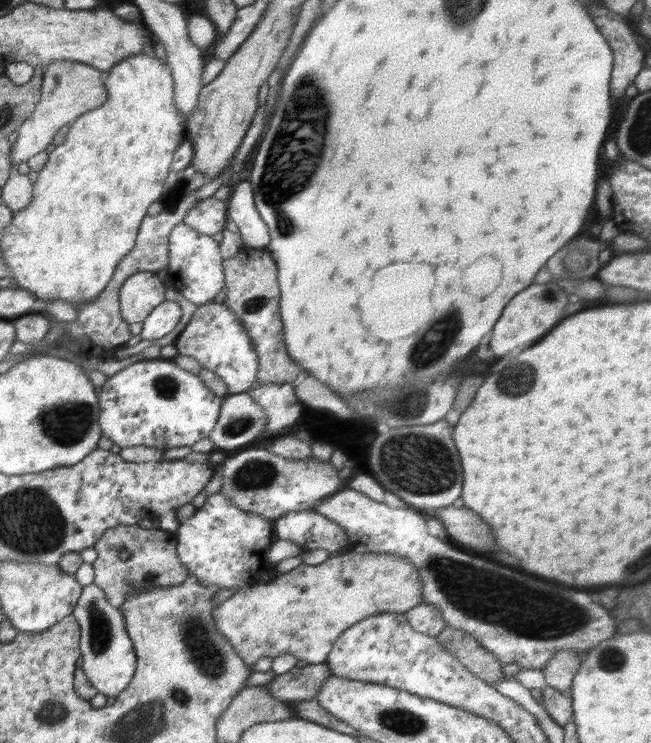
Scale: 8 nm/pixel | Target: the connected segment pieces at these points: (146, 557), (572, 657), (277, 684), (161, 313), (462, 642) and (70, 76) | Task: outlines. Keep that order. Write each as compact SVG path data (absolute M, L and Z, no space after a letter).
M128 524L108 528L93 546L97 552L97 558L92 563L95 572L93 584L102 589L108 602L118 609L126 602L128 594L177 586L189 574L188 567L181 563L176 553L176 544L176 533L160 528L144 529Z
M558 650L541 670L547 686L570 693L572 680L578 672L582 658L582 655L576 654L576 650Z
M324 663L306 665L304 668L294 667L284 674L276 675L266 684L266 689L276 699L289 702L312 700L318 696L320 688L328 680L331 669Z
M164 302L142 322L140 338L149 341L163 338L175 329L182 315L181 307L176 302Z
M447 626L435 638L444 650L458 658L462 666L478 676L480 680L494 684L506 677L503 670L501 671L501 666L503 667L504 664L494 654L482 648L472 634Z
M68 59L52 61L45 67L40 101L34 112L18 129L17 141L10 152L10 161L12 161L14 171L20 162L28 162L31 156L45 151L62 126L70 125L85 112L95 110L108 101L108 89L104 87L105 76L106 72L94 65Z

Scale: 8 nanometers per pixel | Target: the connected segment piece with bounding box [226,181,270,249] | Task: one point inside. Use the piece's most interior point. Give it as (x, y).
(241, 209)

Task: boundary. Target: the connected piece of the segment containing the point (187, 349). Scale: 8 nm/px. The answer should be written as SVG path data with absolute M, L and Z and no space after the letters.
M222 303L198 305L190 322L175 340L178 355L191 356L198 360L203 369L214 372L227 386L230 395L249 392L256 382L258 356L246 330L235 315Z

